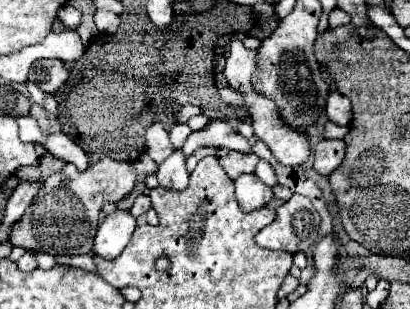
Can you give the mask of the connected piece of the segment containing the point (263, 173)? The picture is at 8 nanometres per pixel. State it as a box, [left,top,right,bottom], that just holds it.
[256,159,278,187]

